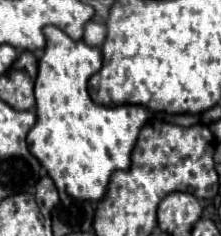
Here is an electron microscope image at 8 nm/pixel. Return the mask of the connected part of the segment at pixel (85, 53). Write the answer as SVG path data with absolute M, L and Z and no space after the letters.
M47 25L43 33L45 33L47 45L45 45L43 57L39 59L39 71L35 79L37 123L31 127L27 135L27 145L29 145L29 151L47 169L57 189L63 189L71 197L81 201L99 201L107 191L111 173L117 169L129 169L133 145L137 141L141 127L147 123L149 115L143 107L137 107L137 105L117 105L117 107L95 105L87 93L87 81L93 73L101 69L101 61L103 61L101 51L97 47L85 45L83 41L71 39L69 35L65 35L61 29L53 25Z

